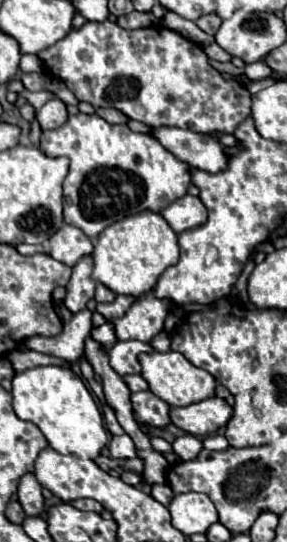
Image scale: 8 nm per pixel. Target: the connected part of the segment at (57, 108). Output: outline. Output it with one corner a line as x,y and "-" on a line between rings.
60,98
48,100
40,110
38,110
38,122
42,126
42,130
52,130
56,126
62,126
68,118
66,112
66,104

